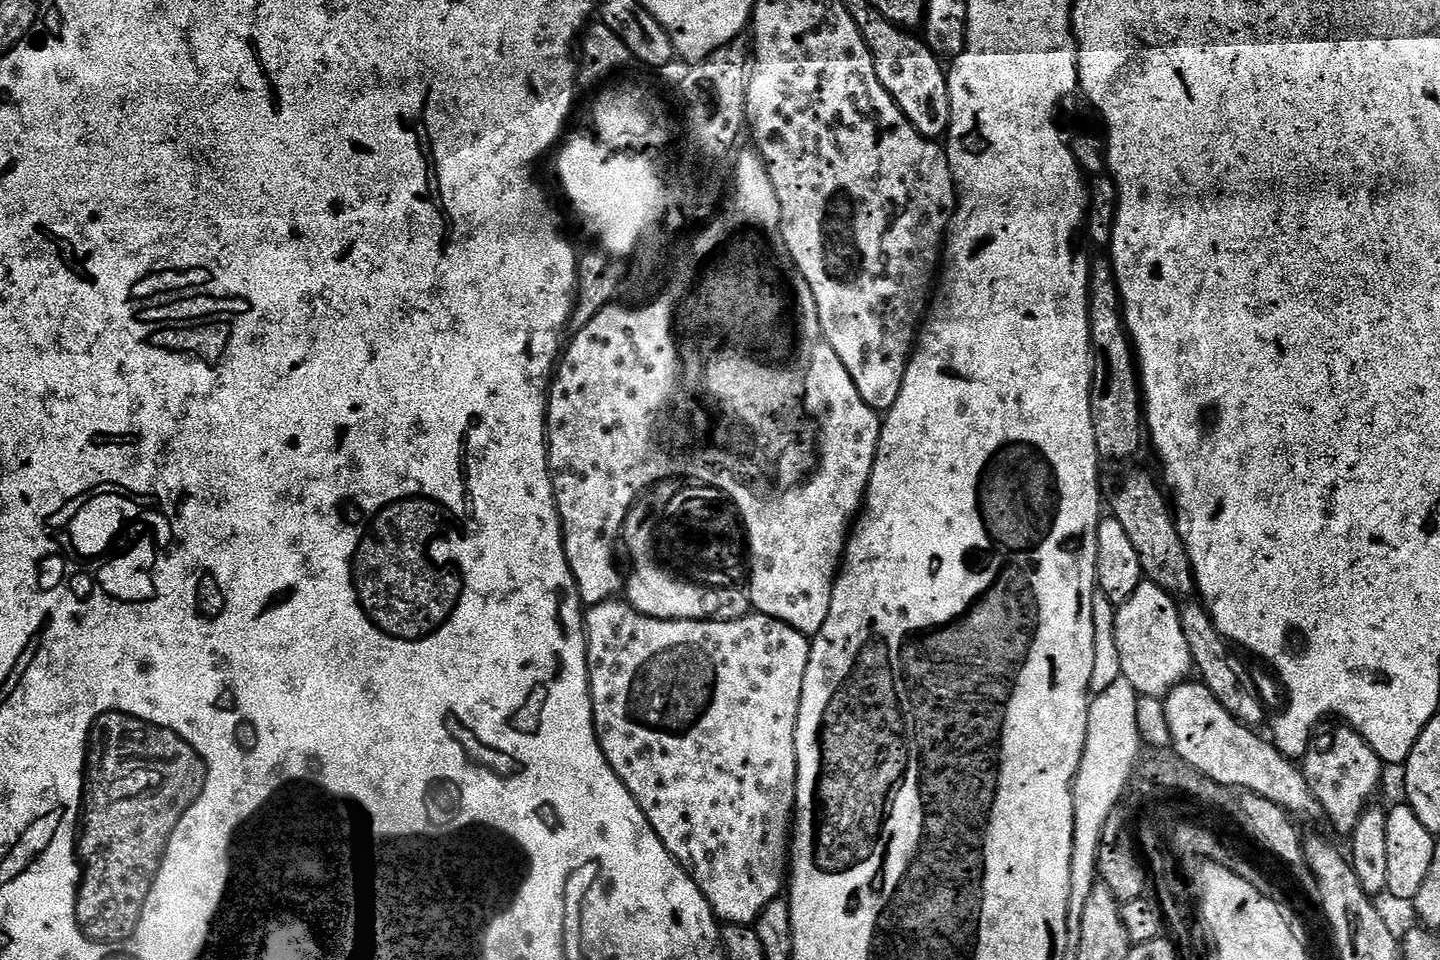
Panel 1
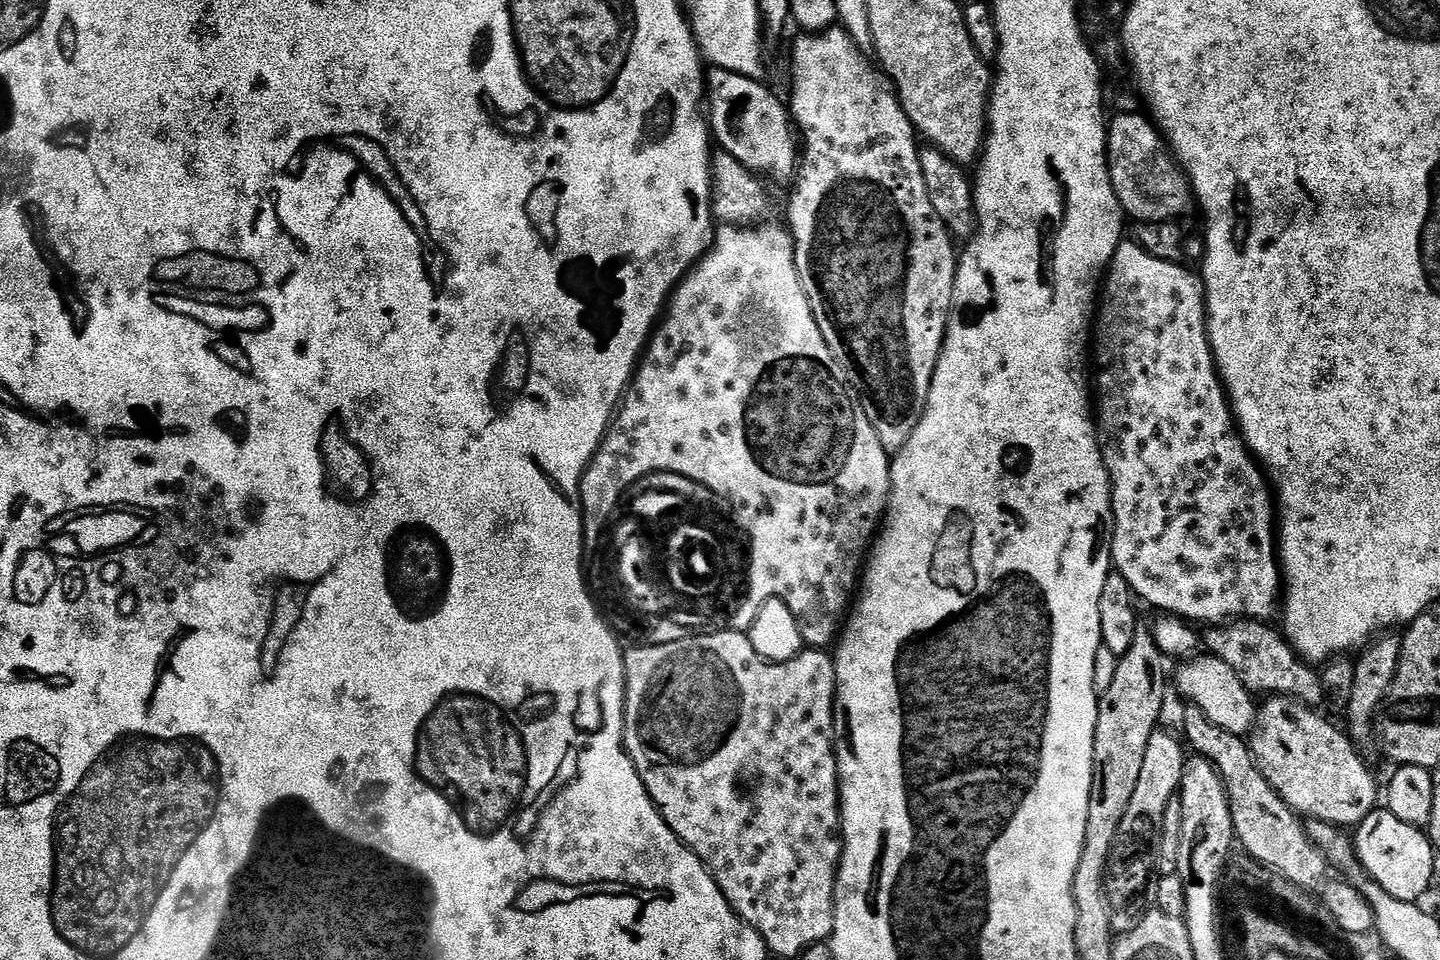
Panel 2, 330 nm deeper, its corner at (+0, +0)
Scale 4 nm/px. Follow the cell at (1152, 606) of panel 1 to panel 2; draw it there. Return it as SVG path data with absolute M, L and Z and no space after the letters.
M1200 654L1195 658L1185 659L1181 664L1184 665L1176 672L1174 688L1188 704L1198 705L1206 718L1214 722L1214 726L1222 726L1222 730L1230 730L1230 734L1235 736L1247 737L1255 729L1257 701L1253 693L1248 692L1242 682L1238 682L1238 674L1234 674L1234 670L1226 666L1226 662L1211 654Z

